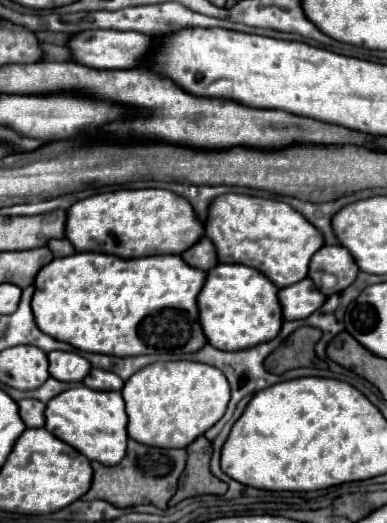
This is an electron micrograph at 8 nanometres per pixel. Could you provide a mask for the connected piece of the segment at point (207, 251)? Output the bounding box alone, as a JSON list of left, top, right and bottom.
[181,237,219,271]

